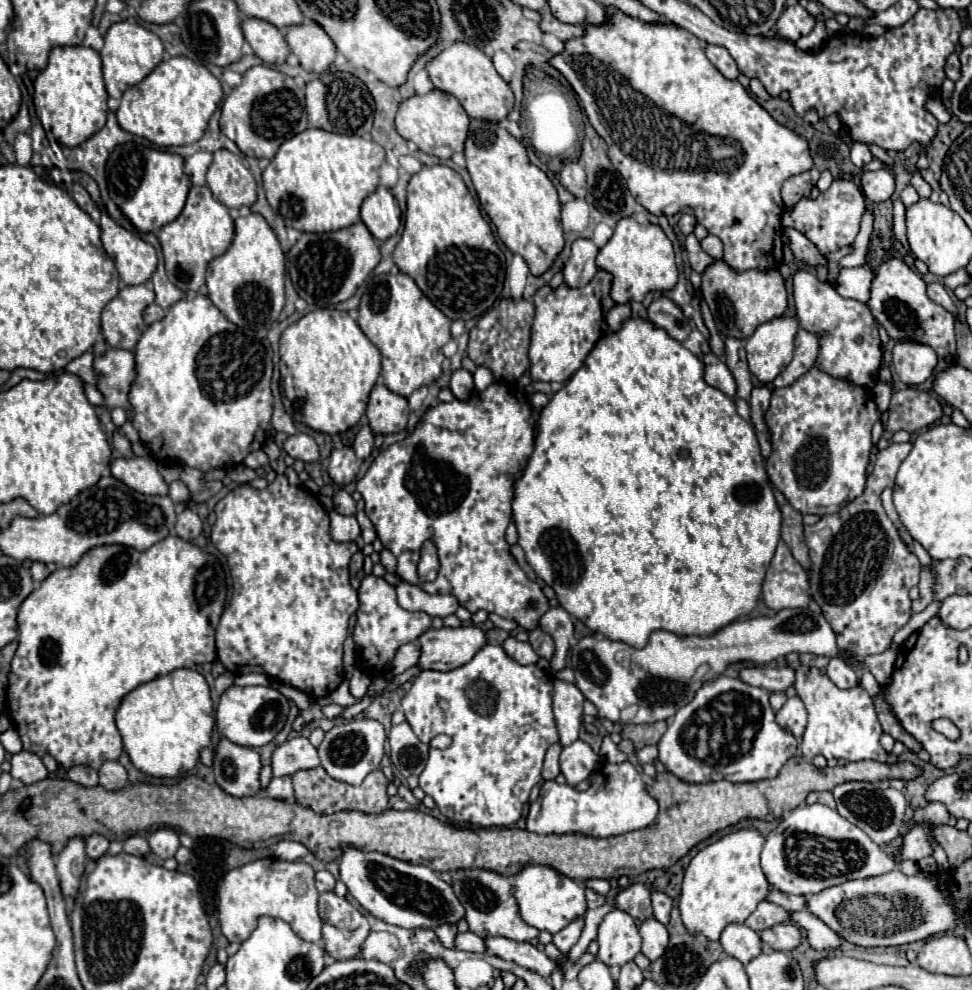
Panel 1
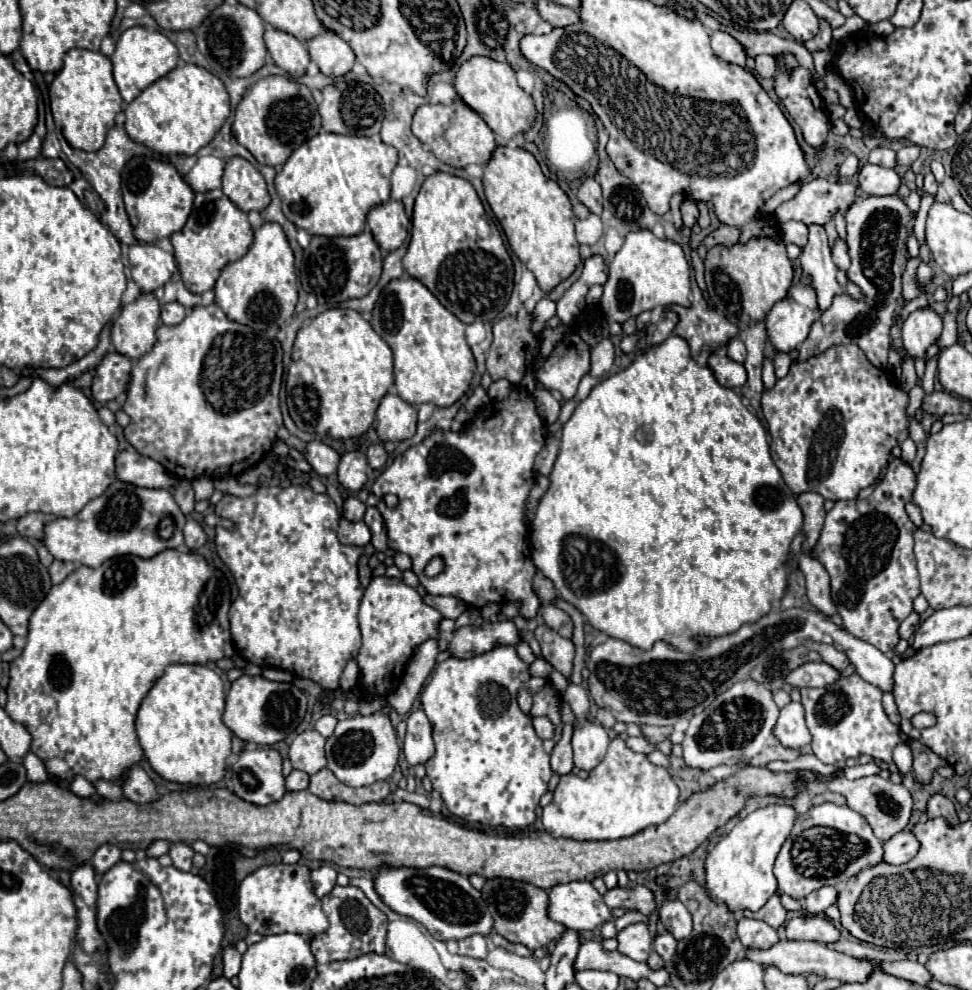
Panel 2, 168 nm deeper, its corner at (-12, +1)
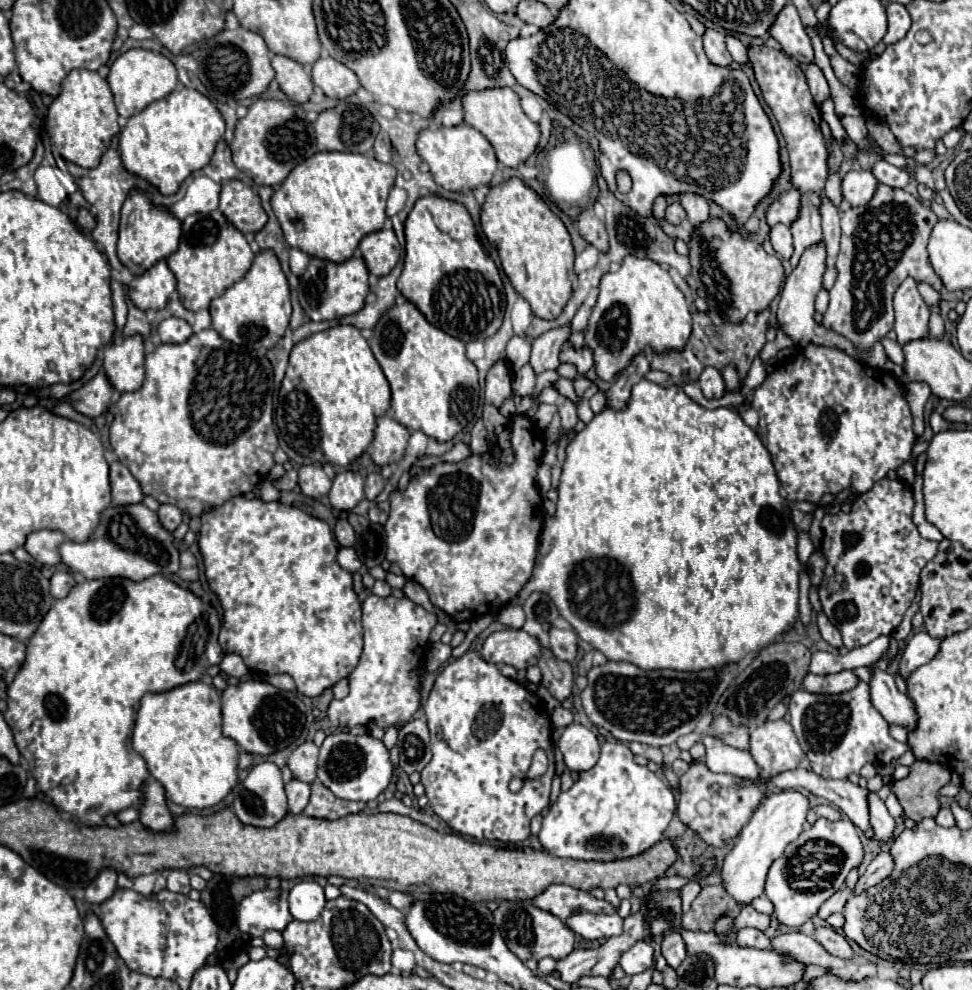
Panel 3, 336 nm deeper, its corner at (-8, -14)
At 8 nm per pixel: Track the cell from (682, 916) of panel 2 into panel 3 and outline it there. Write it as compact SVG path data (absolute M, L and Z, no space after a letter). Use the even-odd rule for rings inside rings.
M673 929L673 931L667 931L663 935L663 943L661 943L661 951L663 951L663 957L667 959L667 963L677 969L681 965L681 961L685 959L687 955L687 949L685 949L685 943L683 943L683 937L679 933L679 929Z

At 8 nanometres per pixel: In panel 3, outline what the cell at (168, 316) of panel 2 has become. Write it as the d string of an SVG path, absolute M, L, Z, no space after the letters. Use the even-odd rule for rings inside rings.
M169 317L169 319L159 323L157 333L159 333L163 343L183 343L183 341L187 341L191 337L193 329L191 329L191 325L187 321L177 319L177 317Z

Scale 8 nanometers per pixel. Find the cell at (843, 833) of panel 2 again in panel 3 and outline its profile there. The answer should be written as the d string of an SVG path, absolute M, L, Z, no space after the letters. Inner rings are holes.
M817 819L799 835L799 839L787 845L785 853L773 861L769 869L765 895L775 905L775 917L783 925L801 927L835 891L839 891L847 873L863 863L863 855L859 831L849 819Z

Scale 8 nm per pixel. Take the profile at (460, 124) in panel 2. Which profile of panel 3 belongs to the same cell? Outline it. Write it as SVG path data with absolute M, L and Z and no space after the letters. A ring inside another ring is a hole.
M465 123L455 127L439 127L439 129L427 127L419 133L415 147L421 159L429 165L435 183L447 191L465 193L467 189L489 185L497 169L497 157L491 143L487 143L487 139L479 135L479 131L475 131L473 127L467 127Z

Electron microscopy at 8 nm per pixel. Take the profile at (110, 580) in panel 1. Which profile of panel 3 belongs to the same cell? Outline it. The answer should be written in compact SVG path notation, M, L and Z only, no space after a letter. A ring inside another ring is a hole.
M153 575L145 581L131 581L131 579L123 579L123 577L83 581L71 589L71 595L67 595L67 599L55 601L51 611L47 611L47 615L39 623L35 635L27 641L27 657L25 657L23 667L17 671L15 679L7 687L7 711L3 713L7 725L13 731L15 743L19 745L21 755L29 761L31 773L37 779L37 787L47 797L53 799L55 807L59 807L71 815L77 815L79 821L95 827L95 825L103 825L103 817L109 813L117 813L125 807L139 807L141 805L139 787L147 779L149 771L147 771L143 757L139 753L135 753L131 747L135 709L139 707L139 701L145 693L167 691L167 689L173 689L177 685L197 681L211 665L219 665L223 661L223 655L225 655L223 649L219 647L219 629L221 629L221 621L219 621L217 609L209 601L203 601L201 597L197 597L193 591L179 587L175 581L171 581L165 575Z

